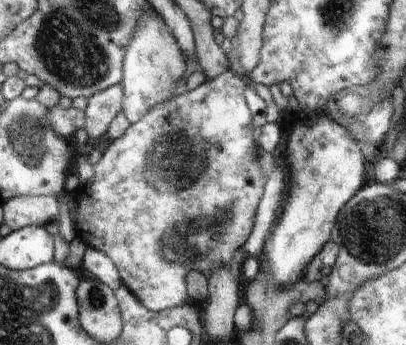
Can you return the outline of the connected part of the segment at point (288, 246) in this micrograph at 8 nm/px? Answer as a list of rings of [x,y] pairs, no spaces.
[[[322,112],[321,116],[313,124],[309,120],[295,124],[288,139],[289,192],[281,216],[264,246],[269,259],[269,278],[273,278],[275,284],[293,284],[303,280],[311,260],[328,243],[331,228],[343,204],[371,181],[361,146],[351,138],[349,130]]]

